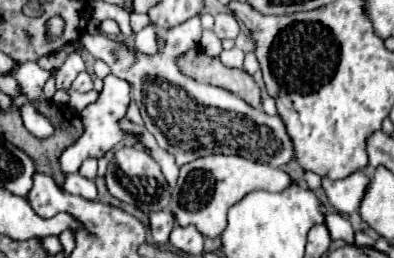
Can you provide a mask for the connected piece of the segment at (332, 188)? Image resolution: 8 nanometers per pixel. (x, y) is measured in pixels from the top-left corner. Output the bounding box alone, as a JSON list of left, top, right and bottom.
[322,170,368,214]

